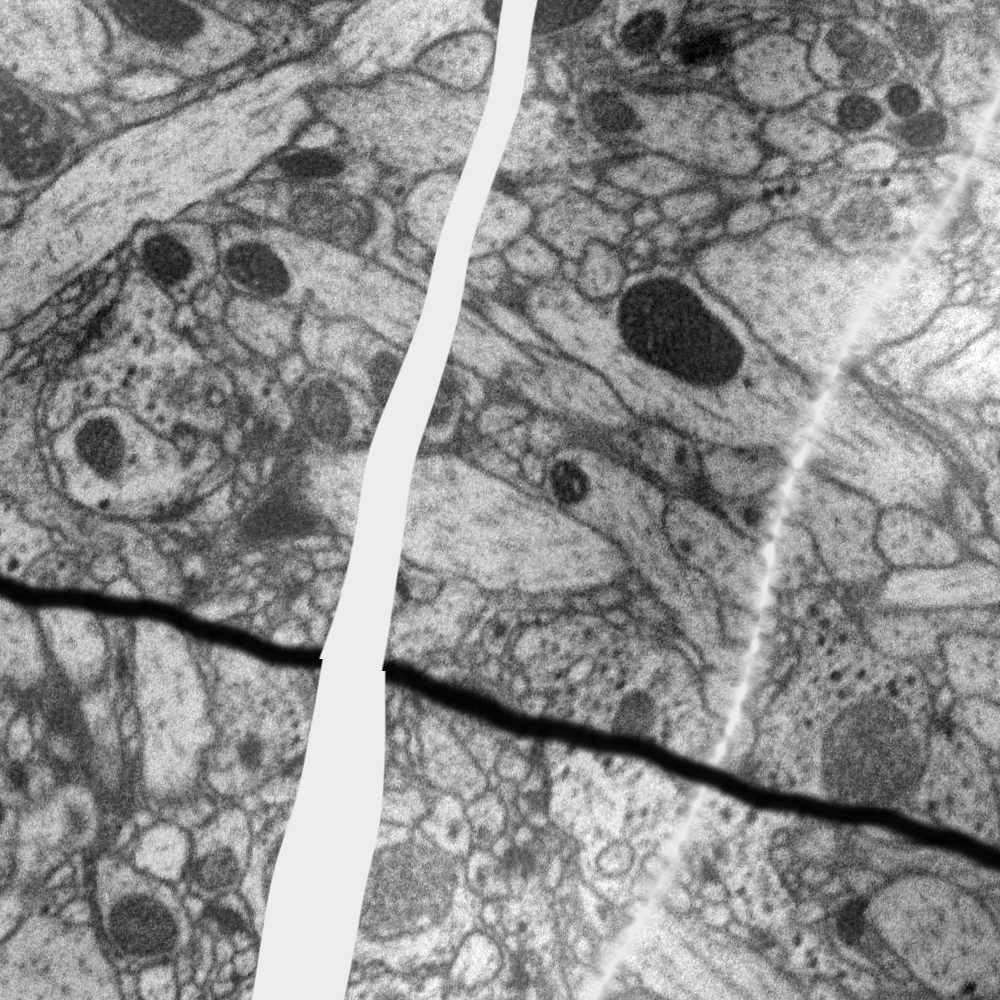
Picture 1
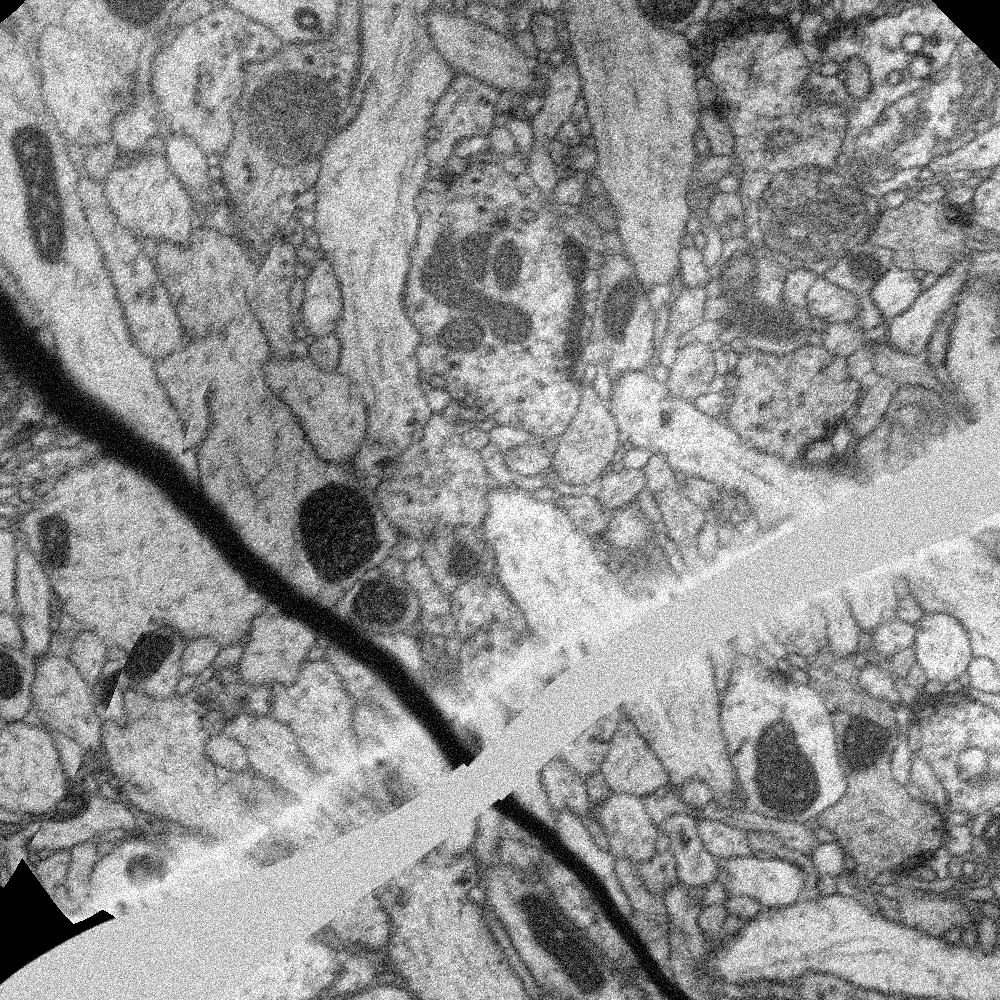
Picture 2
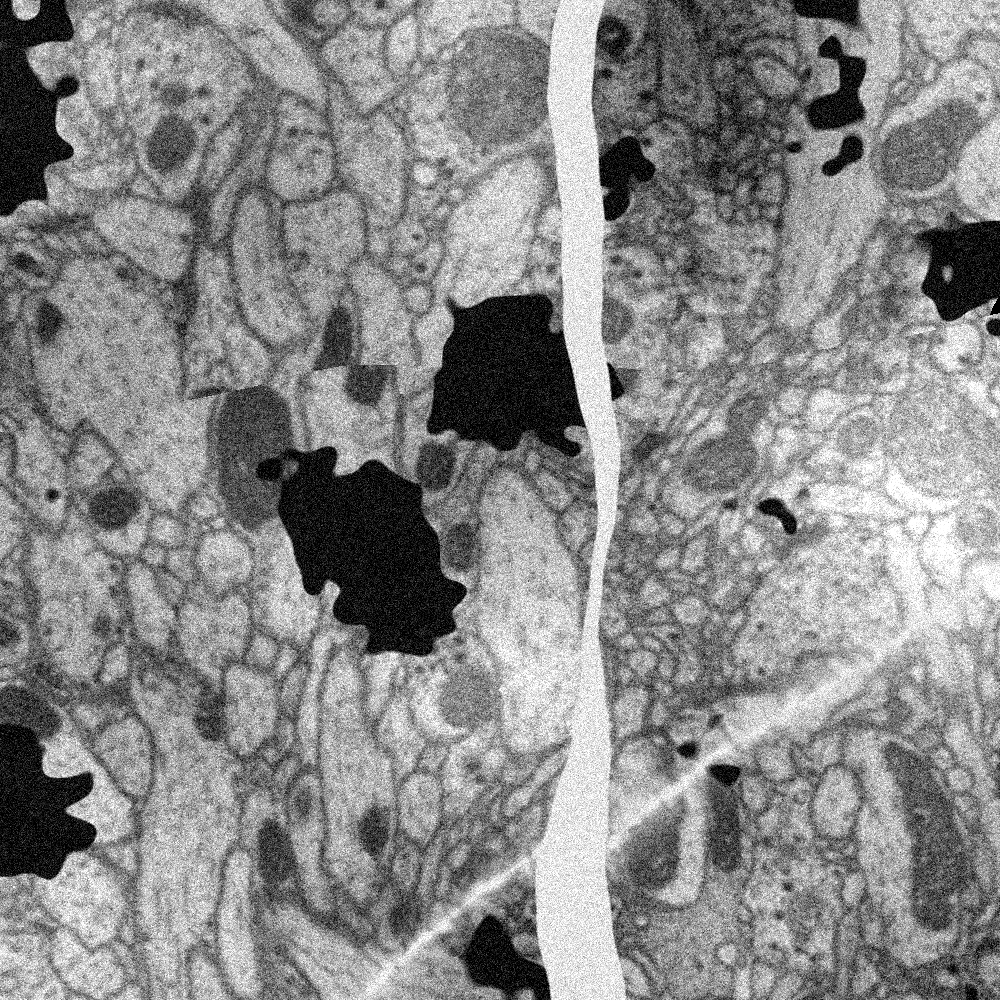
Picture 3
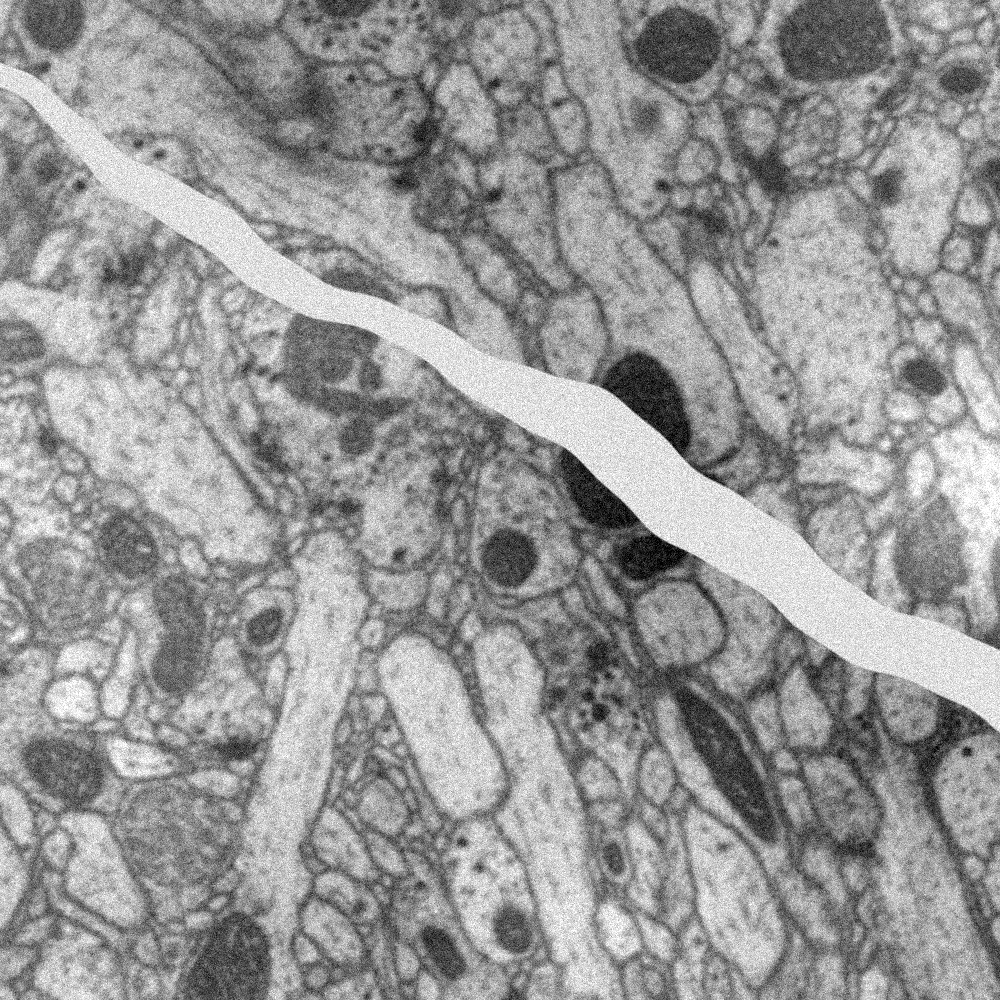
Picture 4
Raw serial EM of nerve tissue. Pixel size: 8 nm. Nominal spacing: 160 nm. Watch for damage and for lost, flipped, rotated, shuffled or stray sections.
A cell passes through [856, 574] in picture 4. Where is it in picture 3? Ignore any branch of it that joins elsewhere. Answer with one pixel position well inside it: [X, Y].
[214, 632]

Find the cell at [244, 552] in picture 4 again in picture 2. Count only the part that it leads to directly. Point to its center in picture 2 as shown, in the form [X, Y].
[638, 78]

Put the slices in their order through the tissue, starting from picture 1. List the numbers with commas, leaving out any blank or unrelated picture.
1, 3, 2, 4

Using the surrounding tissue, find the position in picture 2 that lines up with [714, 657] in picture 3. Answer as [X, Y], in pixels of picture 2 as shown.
[718, 507]

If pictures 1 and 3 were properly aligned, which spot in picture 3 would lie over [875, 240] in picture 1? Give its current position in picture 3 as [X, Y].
[31, 328]

